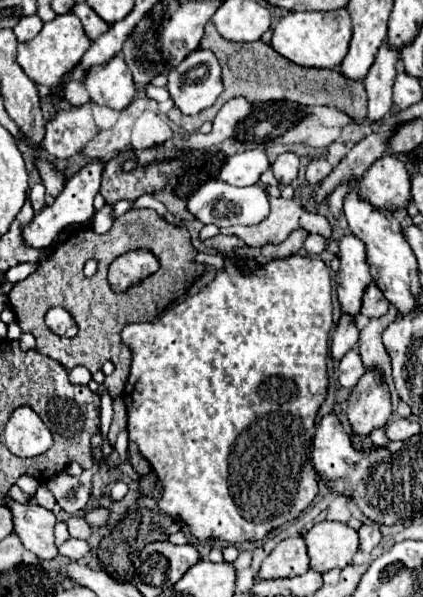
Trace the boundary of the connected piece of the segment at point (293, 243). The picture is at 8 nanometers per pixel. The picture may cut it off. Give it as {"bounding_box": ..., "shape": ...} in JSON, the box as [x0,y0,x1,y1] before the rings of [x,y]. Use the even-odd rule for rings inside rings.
{"bounding_box":[262,229,308,261],"shape":[[[298,229],[298,231],[290,233],[290,237],[288,237],[286,241],[282,241],[282,243],[278,243],[278,245],[266,245],[266,247],[262,249],[264,259],[272,261],[272,259],[286,259],[286,257],[290,257],[290,255],[296,255],[296,253],[302,249],[302,243],[304,243],[306,235],[308,235],[308,233],[306,233],[304,229]]]}

